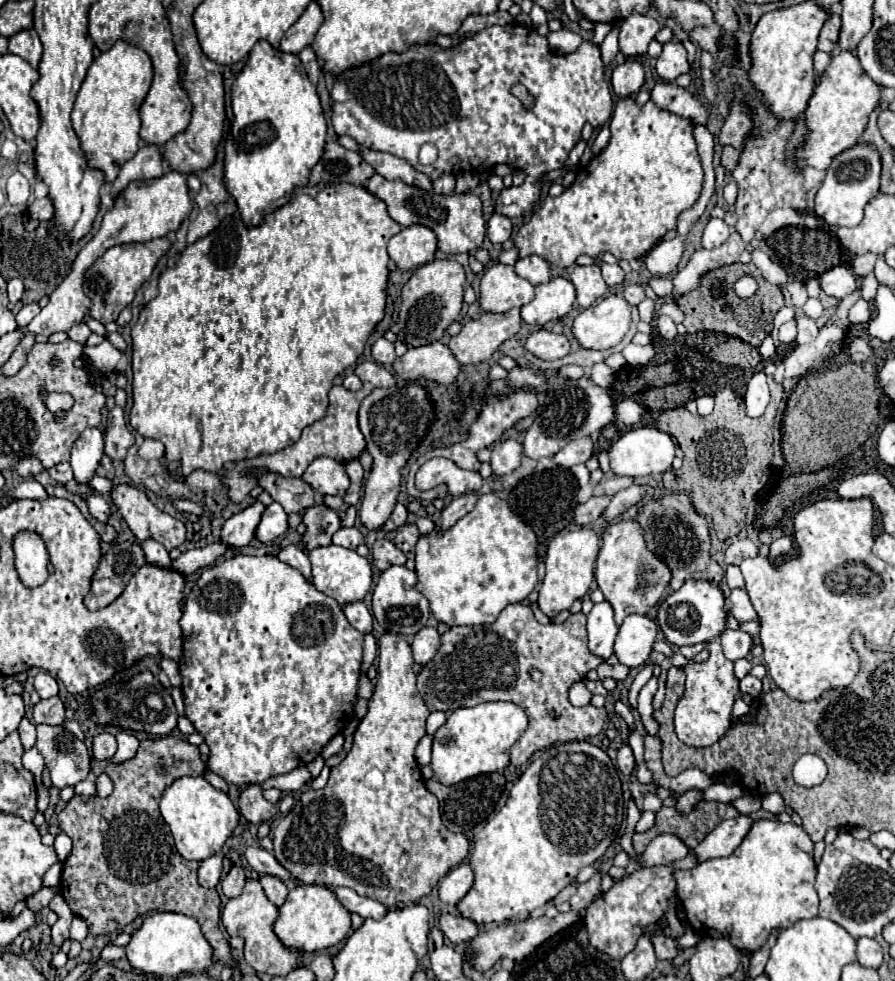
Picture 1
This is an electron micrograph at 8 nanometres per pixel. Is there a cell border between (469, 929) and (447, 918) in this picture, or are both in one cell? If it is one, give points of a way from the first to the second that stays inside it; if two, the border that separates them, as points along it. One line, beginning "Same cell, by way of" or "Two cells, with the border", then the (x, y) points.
Same cell, by way of (458, 920)

